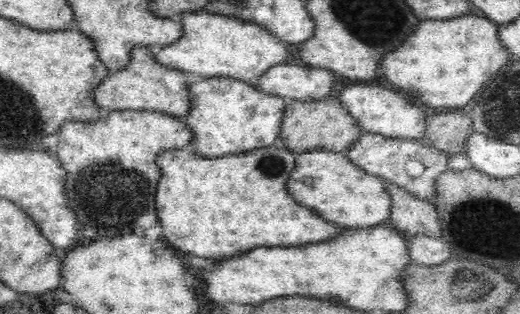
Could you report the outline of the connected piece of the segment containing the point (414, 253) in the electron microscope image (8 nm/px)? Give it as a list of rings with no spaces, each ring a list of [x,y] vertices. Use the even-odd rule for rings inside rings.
[[[416,235],[407,241],[406,246],[408,246],[410,263],[416,265],[432,266],[454,257],[450,253],[448,243],[444,239],[436,239],[436,236]]]

